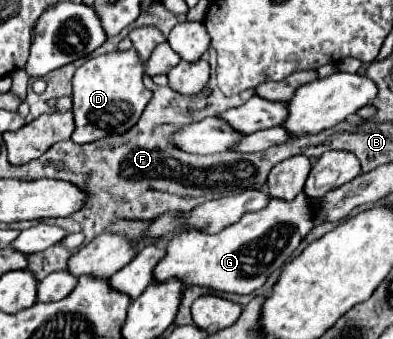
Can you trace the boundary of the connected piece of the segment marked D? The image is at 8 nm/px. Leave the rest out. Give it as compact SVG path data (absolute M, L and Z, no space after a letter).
M131 48L127 52L109 52L103 56L89 58L73 76L73 116L75 116L75 132L71 140L75 144L89 144L107 136L121 136L129 128L137 124L145 106L153 98L153 92L143 86L143 62L139 60L137 52Z

